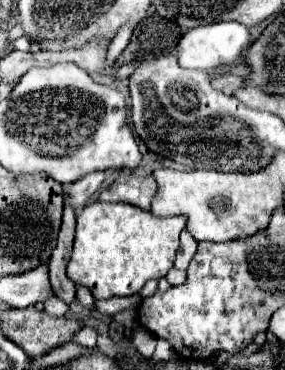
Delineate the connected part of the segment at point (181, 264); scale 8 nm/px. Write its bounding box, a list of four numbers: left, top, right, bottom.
[174,230,198,270]

